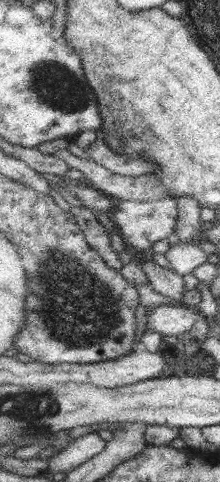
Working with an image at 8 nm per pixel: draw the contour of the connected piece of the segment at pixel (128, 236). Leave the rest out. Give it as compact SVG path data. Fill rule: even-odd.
M169 196L161 200L151 202L135 202L117 200L117 205L113 210L111 220L121 232L121 236L129 252L135 252L139 256L151 254L151 246L159 240L169 238L175 234L180 216L177 197Z

